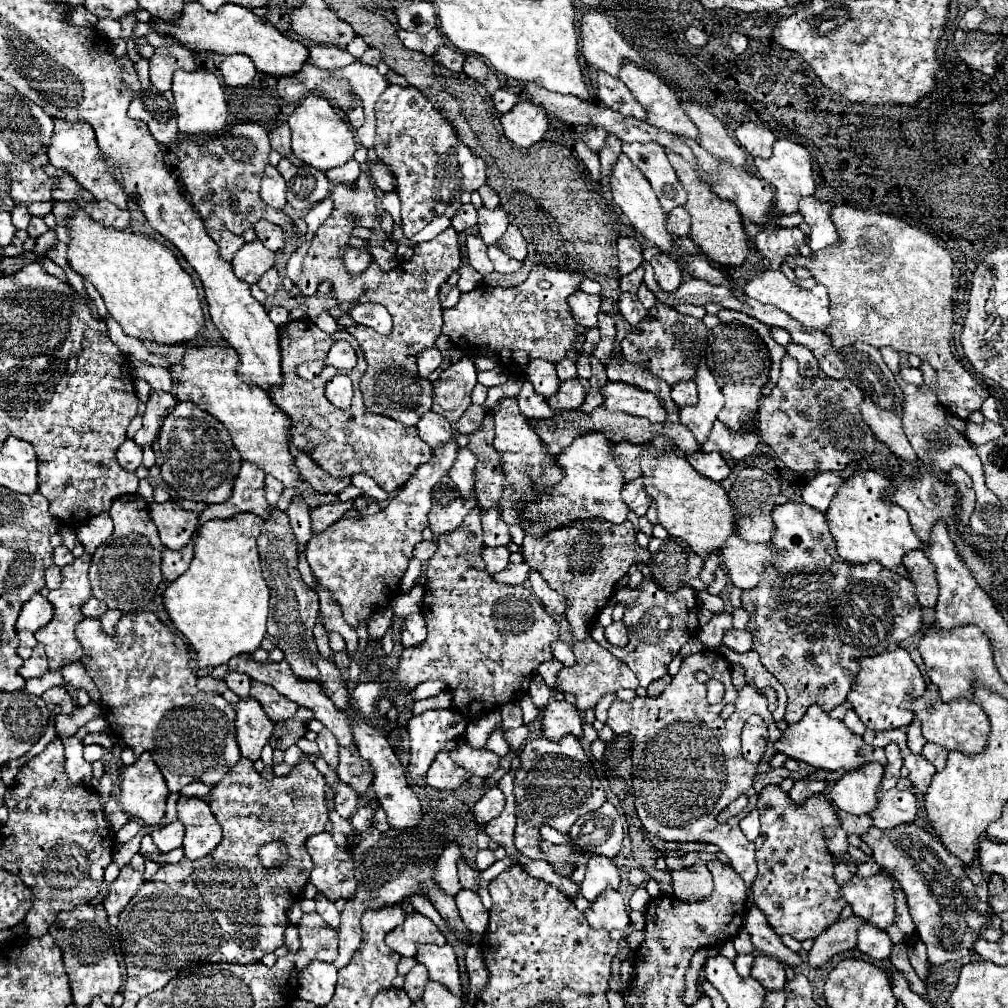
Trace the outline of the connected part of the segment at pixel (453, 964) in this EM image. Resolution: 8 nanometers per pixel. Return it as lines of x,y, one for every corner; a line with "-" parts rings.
422,944
418,946
416,960
426,966
430,980
446,986
450,992
462,996
460,986
460,972
458,962
452,946
434,946
434,944

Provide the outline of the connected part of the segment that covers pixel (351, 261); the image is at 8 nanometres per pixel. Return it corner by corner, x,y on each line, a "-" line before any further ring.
348,246
342,252
342,258
344,258
344,266
346,266
346,272
350,274
350,278
358,278
372,262
372,256
368,252
352,248
352,246

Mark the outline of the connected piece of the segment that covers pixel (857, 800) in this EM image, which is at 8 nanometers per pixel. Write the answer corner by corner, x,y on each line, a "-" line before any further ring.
866,764
854,772
846,772
830,790
832,804
856,816
872,812
878,802
882,774
884,768
880,764

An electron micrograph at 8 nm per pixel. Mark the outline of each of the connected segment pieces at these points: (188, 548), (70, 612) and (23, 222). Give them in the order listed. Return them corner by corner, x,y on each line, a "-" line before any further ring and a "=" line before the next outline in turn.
194,538
182,548
182,552
174,552
164,548
162,552
162,578
166,582
174,582
178,576
182,576
182,572
186,572
186,568
190,566
194,556
=
89,554
82,555
76,558
74,564
70,566
64,566
62,568
62,584
58,590
50,590
48,594
48,602
52,604
54,608
54,618
42,626
38,632
36,632
36,640
40,644
44,644
46,648
46,656
48,656
48,668
50,670
60,670
62,666
70,664
70,662
80,662
84,652
82,652
82,646
78,644
76,640
76,626
78,622
84,620
82,612
80,612
80,604
84,600
88,600
92,596
92,588
90,588
90,580
88,570
92,561
92,556
=
16,204
10,214
12,214
12,220
14,220
14,226
16,228
20,228
20,230
26,230
28,228
28,222
30,222
32,216
28,214
26,204

